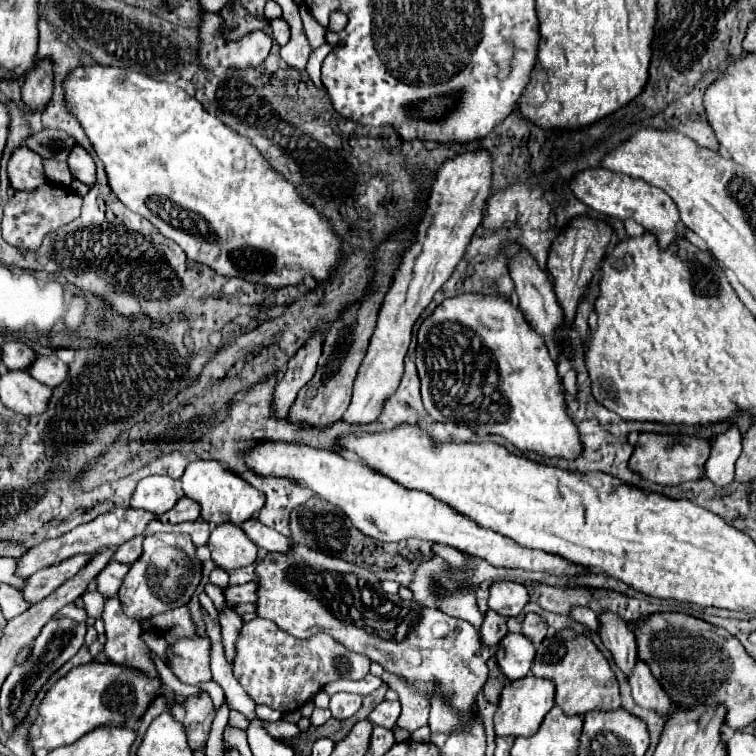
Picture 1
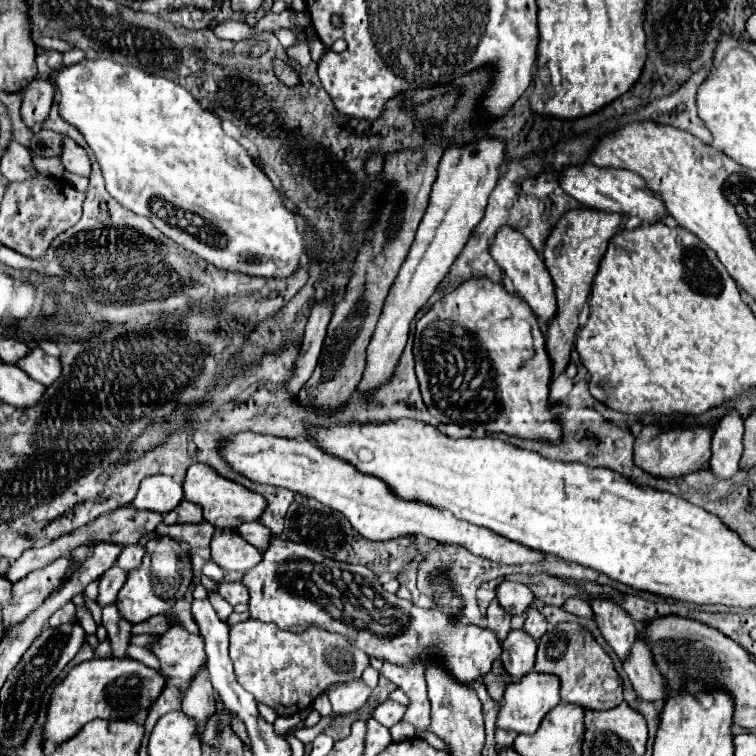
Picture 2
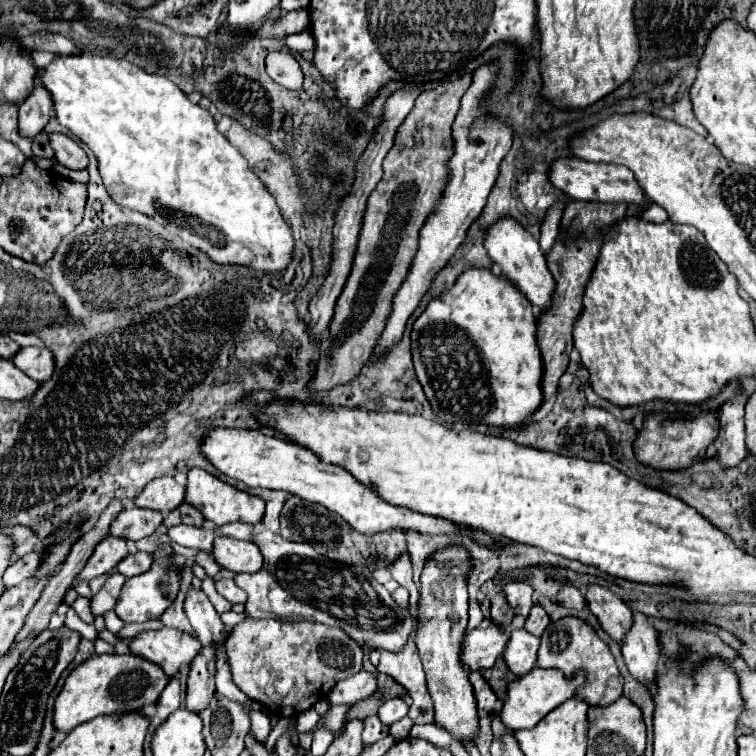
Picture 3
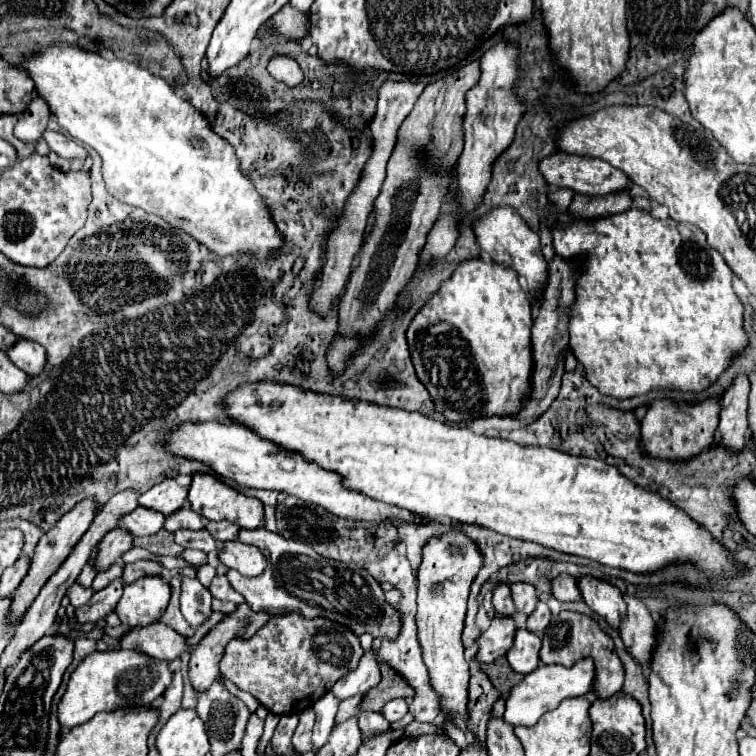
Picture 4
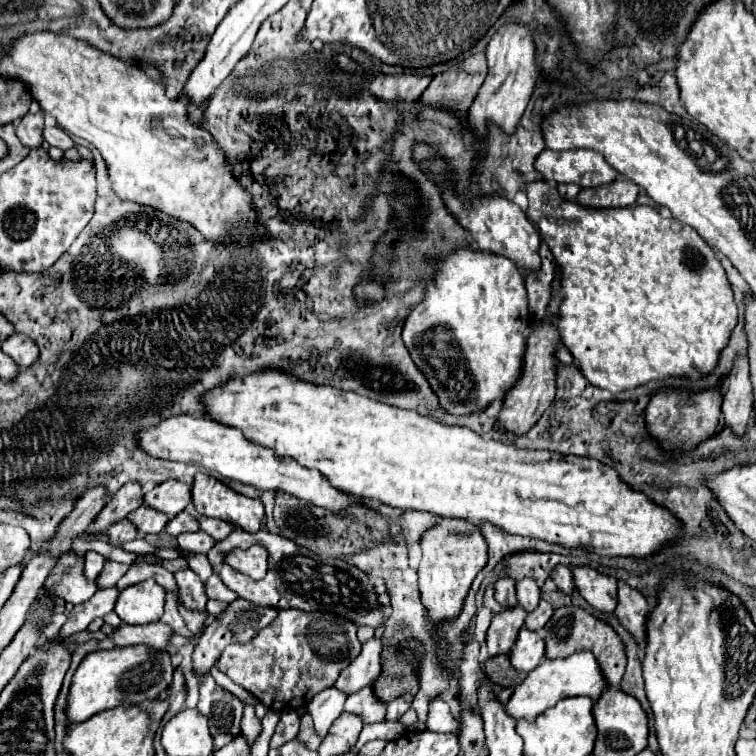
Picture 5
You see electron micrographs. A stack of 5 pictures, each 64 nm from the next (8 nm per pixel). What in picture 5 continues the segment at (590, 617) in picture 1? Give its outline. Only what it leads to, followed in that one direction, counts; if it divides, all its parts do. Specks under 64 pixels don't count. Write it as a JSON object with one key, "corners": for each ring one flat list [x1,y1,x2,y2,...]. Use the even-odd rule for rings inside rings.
{"corners":[[558,566,558,568,554,568,552,574,550,574,550,578,552,578,556,590,562,592,562,594,568,594,568,596,570,596,570,594,576,590,576,588,574,588,574,578,572,578,572,570,570,570,568,566]]}

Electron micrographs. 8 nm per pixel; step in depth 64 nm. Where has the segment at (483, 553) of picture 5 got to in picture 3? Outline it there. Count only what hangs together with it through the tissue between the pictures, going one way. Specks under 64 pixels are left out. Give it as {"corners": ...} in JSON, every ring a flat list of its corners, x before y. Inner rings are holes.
{"corners":[[458,546,446,548,438,552,432,560,428,560,422,572,420,606,416,610,418,616,416,646,424,664,428,692,434,702,434,724,450,732,458,742,476,742,480,734,474,688,468,682,466,670,460,666,460,638,464,638,468,622,468,592,466,592,468,568,470,568,468,556]]}

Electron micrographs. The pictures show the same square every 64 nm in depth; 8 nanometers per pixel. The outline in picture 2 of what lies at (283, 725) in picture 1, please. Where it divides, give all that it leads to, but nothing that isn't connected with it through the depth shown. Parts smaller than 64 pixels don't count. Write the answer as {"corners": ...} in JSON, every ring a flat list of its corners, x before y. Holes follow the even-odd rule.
{"corners":[[330,714,330,716,326,716,318,726,314,726,314,728,290,728,285,734,284,737,287,736,295,736,296,738,300,738,302,742,312,742,330,722,332,722,332,718,334,718,334,714]]}

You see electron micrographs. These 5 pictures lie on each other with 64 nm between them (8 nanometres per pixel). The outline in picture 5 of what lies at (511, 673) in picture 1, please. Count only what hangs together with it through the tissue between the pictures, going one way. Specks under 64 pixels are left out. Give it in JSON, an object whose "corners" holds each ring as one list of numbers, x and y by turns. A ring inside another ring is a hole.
{"corners":[[522,628,518,632,518,640,510,652,510,662,518,672,534,670,544,658,544,640,538,632,530,632]]}

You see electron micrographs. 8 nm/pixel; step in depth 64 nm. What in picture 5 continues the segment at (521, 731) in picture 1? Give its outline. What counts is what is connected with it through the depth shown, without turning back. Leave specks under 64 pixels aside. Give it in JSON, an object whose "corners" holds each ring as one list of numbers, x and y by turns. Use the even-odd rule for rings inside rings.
{"corners":[[592,652,572,654,572,658,564,658,564,660,544,658,540,662,540,666,536,670,528,672,526,680,514,688,514,692,512,692,512,696,506,704,506,712,514,720,534,722,536,716,540,716,544,710,556,706,556,702,560,702,562,698,588,696,588,698,594,700,594,698,598,698,598,694,602,694,604,688,606,688,604,678,600,674,600,666,598,666]]}

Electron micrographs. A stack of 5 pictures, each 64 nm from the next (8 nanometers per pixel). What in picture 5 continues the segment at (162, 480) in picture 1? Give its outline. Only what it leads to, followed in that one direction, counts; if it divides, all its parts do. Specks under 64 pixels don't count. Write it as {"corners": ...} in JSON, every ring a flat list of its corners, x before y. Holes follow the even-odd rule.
{"corners":[[166,480,144,494,144,504,172,518,190,504,190,486,178,480]]}

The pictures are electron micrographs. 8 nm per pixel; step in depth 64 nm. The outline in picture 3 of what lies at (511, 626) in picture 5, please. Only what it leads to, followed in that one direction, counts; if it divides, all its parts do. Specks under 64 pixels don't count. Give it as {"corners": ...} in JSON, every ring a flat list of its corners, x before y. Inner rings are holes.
{"corners":[[488,626,484,630,466,630,460,650,460,662,468,672,492,668,496,658,504,652,510,634,500,630,500,626]]}

